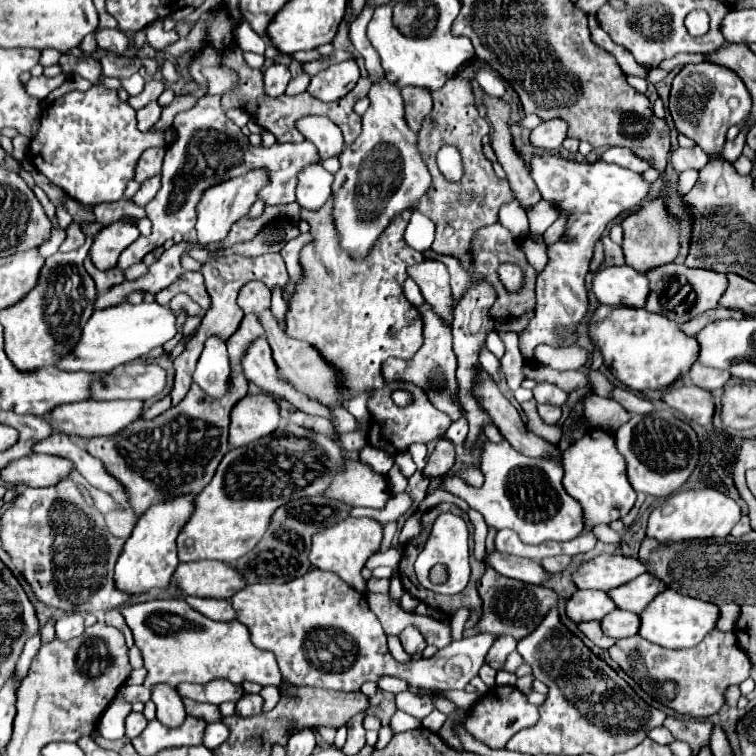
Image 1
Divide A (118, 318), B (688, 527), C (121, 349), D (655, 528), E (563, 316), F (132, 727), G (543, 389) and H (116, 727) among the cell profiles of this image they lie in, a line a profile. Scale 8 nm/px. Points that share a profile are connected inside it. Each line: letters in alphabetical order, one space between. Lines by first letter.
A C
B D
E
F
G
H

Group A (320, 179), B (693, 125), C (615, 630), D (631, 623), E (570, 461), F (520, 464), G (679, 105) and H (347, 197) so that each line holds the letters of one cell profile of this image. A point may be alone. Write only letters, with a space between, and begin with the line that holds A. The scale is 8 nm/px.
A
B G
C D
E
F
H

